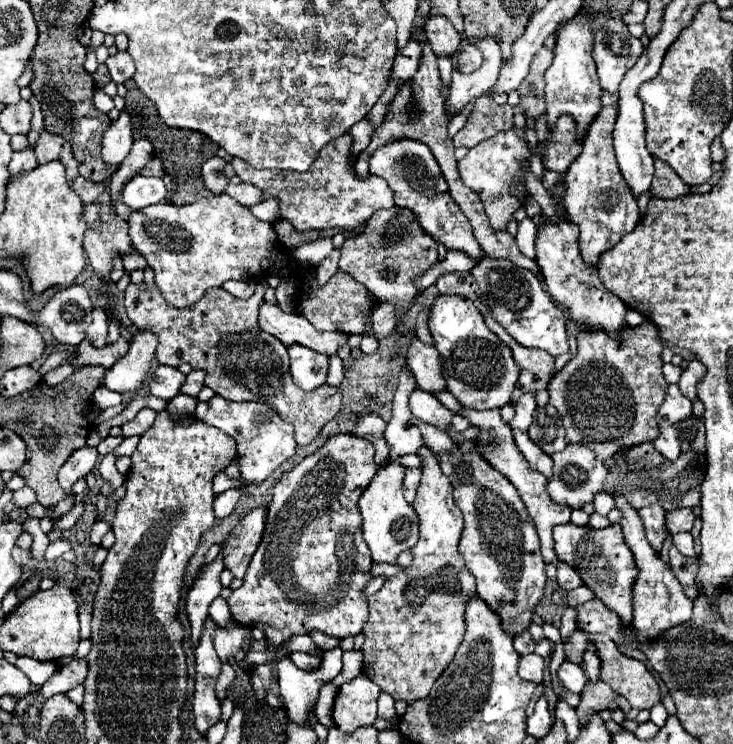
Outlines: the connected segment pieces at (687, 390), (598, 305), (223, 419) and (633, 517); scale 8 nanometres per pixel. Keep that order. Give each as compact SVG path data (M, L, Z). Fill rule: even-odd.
M691 360L689 366L683 370L681 380L679 380L679 390L683 396L687 396L689 400L695 400L695 386L699 382L699 378L705 374L705 366L699 360Z
M559 206L559 222L543 224L539 228L537 240L535 240L537 264L545 278L547 292L571 312L571 316L575 318L577 324L585 322L589 330L601 328L601 330L607 330L611 336L615 336L621 328L627 326L625 324L627 306L603 286L603 282L597 276L597 268L587 266L583 262L583 258L579 254L579 246L577 246L577 234L579 234L579 230L575 228L575 224L571 224L563 218L561 206Z
M213 396L209 402L199 402L195 416L227 432L237 442L237 454L241 462L241 476L247 484L263 482L275 468L279 468L287 458L295 454L297 442L293 438L291 424L283 422L273 408L267 408L263 402L233 402L221 396Z
M623 496L615 498L615 506L623 512L623 518L621 518L623 534L631 552L635 554L635 562L639 568L639 578L635 580L635 586L633 586L633 628L637 634L637 642L647 644L647 640L659 640L663 632L687 622L691 618L693 602L683 594L683 588L679 580L675 578L675 574L671 572L671 568L651 550L637 510L631 508Z

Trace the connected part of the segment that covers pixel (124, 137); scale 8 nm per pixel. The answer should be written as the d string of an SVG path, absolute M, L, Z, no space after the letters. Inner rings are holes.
M123 110L119 120L113 122L103 134L101 156L107 164L121 164L123 162L123 158L131 150L131 134L133 134L131 116L127 110Z

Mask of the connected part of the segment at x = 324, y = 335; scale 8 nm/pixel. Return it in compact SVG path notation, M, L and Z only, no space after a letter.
M261 304L259 308L259 328L279 338L285 346L303 344L323 354L337 354L337 348L347 342L345 334L339 332L319 332L305 316L287 314L279 304Z

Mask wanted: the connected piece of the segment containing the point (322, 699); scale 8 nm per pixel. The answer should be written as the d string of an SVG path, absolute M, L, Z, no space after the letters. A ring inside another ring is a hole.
M325 684L319 692L319 698L317 698L317 706L315 706L315 716L317 720L331 728L333 726L333 718L331 718L331 712L333 712L333 702L335 702L335 696L337 696L337 688L333 684Z

